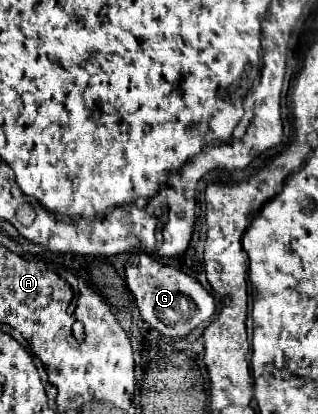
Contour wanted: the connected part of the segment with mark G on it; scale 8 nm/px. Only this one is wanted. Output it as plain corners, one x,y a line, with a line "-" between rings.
136,253
126,263
126,285
142,313
142,319
166,337
186,337
198,325
210,321
216,313
214,297
186,273
162,265
146,253

